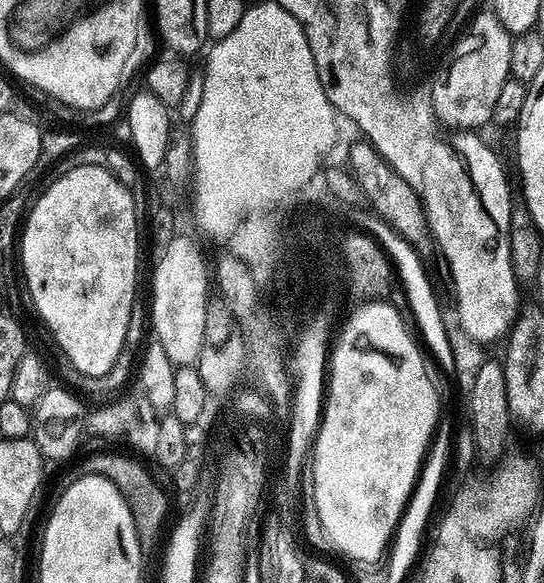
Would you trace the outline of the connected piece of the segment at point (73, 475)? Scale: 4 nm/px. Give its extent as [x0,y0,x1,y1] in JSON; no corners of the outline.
[57,451,170,553]

